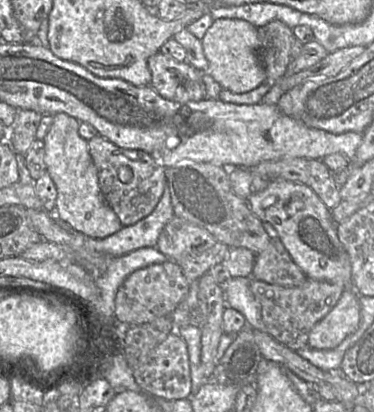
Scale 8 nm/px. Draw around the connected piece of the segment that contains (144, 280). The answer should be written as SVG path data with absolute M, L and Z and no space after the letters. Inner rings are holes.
M168 259L163 263L138 269L118 289L115 299L117 323L123 326L138 325L170 315L186 298L188 291L189 282L175 261Z

